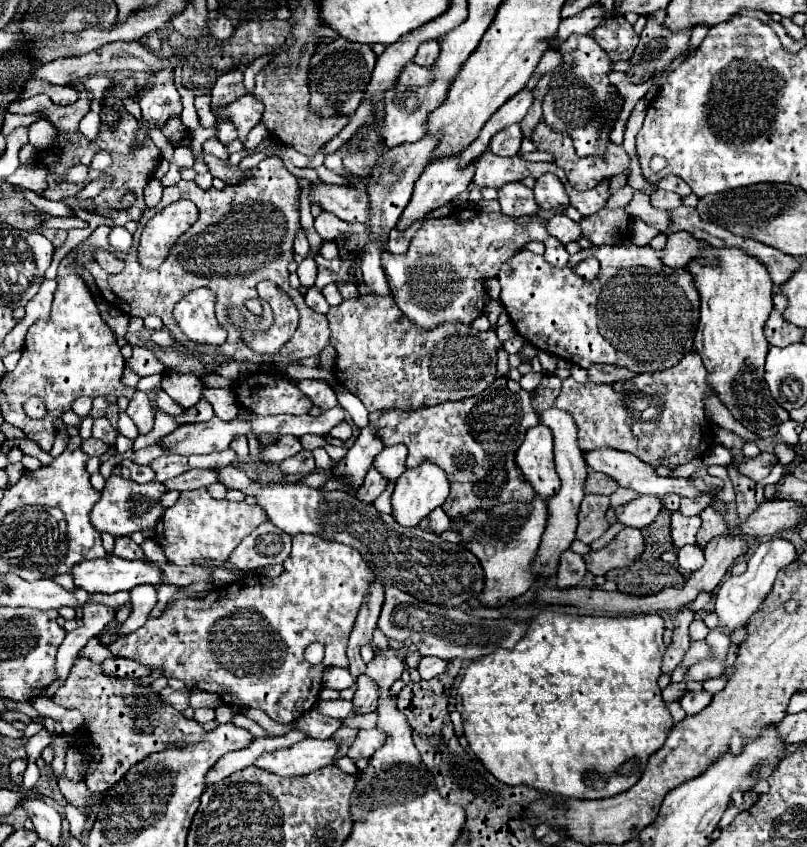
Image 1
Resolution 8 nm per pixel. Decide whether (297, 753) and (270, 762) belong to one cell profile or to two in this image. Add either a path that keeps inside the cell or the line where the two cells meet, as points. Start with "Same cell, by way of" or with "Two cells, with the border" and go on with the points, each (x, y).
Same cell, by way of (271, 763)

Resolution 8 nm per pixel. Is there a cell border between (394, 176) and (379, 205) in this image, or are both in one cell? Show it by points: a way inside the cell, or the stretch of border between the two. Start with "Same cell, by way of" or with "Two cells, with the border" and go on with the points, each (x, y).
Same cell, by way of (378, 204)

